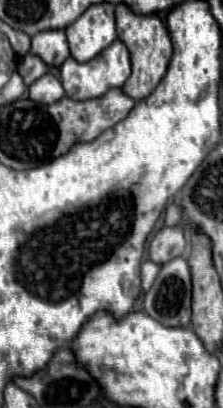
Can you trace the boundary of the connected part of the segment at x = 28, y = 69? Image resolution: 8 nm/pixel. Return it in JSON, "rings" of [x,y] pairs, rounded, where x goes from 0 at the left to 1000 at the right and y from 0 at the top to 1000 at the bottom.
{"rings":[[[117,132],[117,137],[90,147],[90,157],[81,157],[81,176],[99,181],[99,191],[108,191],[117,206],[143,206],[161,191],[197,186],[215,172],[224,172],[224,162],[197,157],[197,152],[188,152],[170,137],[152,137],[152,132]]]}

